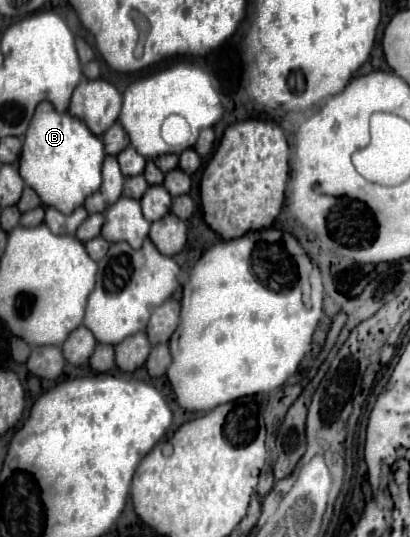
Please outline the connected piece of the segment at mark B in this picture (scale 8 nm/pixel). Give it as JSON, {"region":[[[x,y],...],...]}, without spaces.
{"region":[[[40,103],[24,137],[20,175],[24,183],[38,193],[44,205],[60,209],[62,213],[72,213],[72,209],[80,207],[84,199],[100,187],[104,157],[102,141],[92,135],[80,119],[70,113],[58,113],[48,103]]]}

